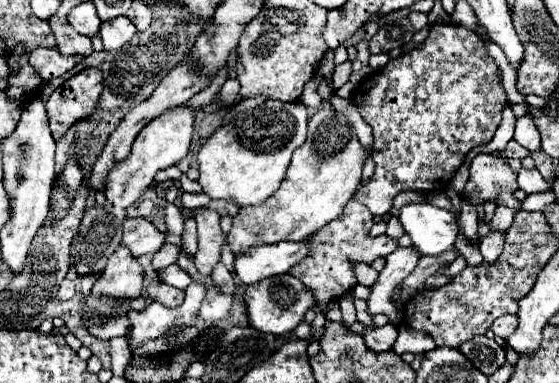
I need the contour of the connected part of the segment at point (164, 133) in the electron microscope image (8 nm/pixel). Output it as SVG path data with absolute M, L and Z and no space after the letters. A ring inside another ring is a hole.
M177 107L175 111L167 111L163 117L157 117L149 125L141 129L137 135L131 153L127 159L115 163L115 167L107 175L105 185L105 205L93 203L81 219L79 231L71 241L71 267L75 267L77 275L89 275L95 271L103 271L109 255L121 245L123 237L123 221L127 219L127 209L155 183L153 177L157 171L163 171L171 165L177 165L189 151L191 133L193 133L193 109Z

